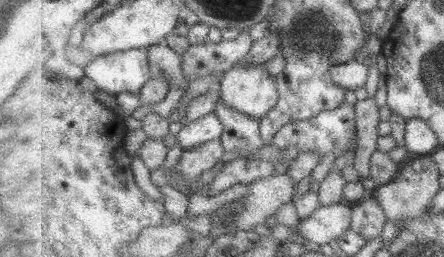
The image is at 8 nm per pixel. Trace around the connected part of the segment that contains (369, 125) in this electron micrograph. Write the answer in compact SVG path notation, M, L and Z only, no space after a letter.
M374 96L358 101L356 106L359 146L354 167L359 172L361 183L364 183L366 179L371 178L372 157L378 151L378 141L382 137L380 134L382 109Z

